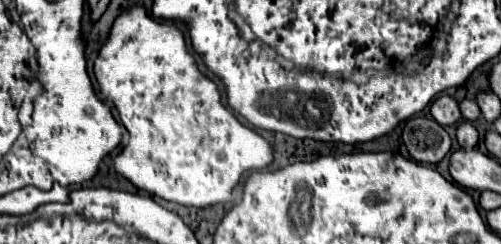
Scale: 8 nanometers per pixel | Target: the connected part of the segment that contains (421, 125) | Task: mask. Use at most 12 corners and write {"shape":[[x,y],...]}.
{"shape":[[408,119],[402,139],[412,159],[432,165],[452,147],[434,119]]}

